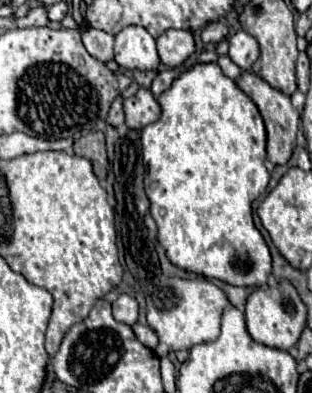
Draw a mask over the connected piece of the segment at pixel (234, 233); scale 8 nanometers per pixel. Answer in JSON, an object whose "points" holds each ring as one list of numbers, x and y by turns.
{"points":[[195,63,191,67,185,67,185,71,175,77,171,87,167,91,163,91,157,101,161,105,161,117,159,117,157,123,151,123,141,131,141,143,143,143,143,161,147,165,145,193,147,193,149,201,151,201,149,213,157,223,157,229,159,229,157,239,165,247,167,259,173,265,177,265,177,267,181,267,185,271,201,273,201,275,211,277,211,279,221,279,221,281,227,281,231,285,243,285,243,287,261,287,261,285,265,285,267,277,271,273,271,255,269,255,269,247,265,245,263,235,255,229,253,215,251,215,253,199,257,199,261,193,265,193,265,189,269,185,269,173,265,169,267,133,265,133,265,125,263,125,263,119,261,119,261,113,259,113,257,105,237,87,237,83,233,79,229,79,221,71,221,67,217,63]]}

